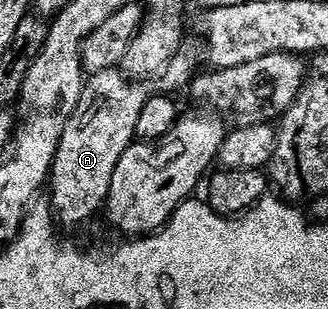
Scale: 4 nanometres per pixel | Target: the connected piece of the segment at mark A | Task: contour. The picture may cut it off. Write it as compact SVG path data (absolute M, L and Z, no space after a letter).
M188 44L182 46L156 79L134 82L117 73L112 76L113 87L94 87L91 84L94 82L84 82L81 101L77 101L77 109L73 109L65 125L65 133L61 133L59 148L51 166L49 206L54 222L60 228L79 227L89 222L98 211L100 214L104 210L118 162L136 142L137 121L146 101L154 95L173 95L175 91L184 92L190 88L200 70L199 57L201 59L202 55L200 48L198 50Z

